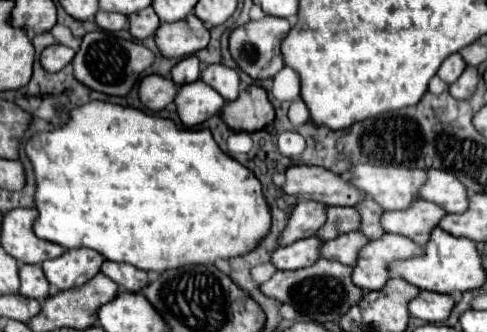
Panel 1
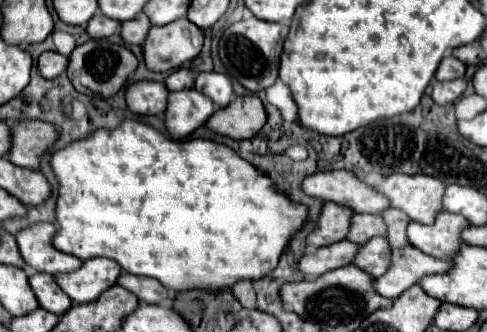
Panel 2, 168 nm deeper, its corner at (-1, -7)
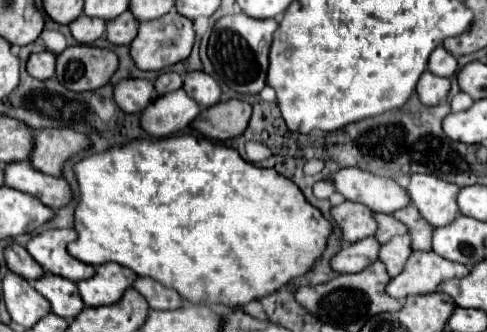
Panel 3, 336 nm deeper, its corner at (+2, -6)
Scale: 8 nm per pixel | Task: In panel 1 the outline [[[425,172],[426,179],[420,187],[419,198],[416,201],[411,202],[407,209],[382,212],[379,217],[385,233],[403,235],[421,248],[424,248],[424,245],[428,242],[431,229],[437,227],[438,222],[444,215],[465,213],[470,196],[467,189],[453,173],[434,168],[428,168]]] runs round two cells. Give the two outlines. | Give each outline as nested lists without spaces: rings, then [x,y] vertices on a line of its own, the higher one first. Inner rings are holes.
[[[428,168],[426,179],[419,190],[419,198],[439,205],[446,214],[465,213],[469,205],[469,194],[453,173]]]
[[[417,198],[407,209],[382,212],[379,220],[385,233],[403,235],[424,248],[431,229],[437,227],[444,215],[447,215],[446,211],[439,205]]]

